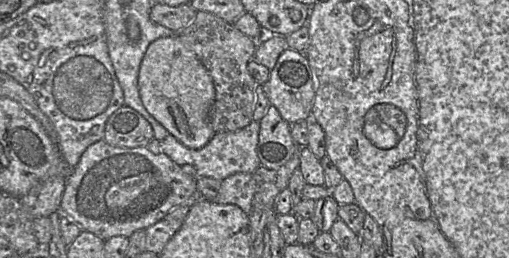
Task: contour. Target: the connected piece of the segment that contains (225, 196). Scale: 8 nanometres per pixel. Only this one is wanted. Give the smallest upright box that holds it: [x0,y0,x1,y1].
[215,173,255,214]

